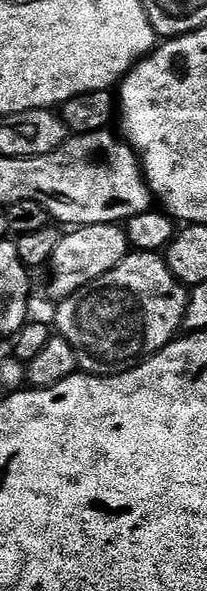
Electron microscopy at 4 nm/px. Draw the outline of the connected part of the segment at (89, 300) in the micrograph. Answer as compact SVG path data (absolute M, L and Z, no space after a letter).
M130 250L129 255L111 269L111 273L103 273L103 277L95 277L83 289L71 293L69 299L60 300L57 307L57 331L60 338L71 345L77 358L77 366L86 375L114 374L115 367L109 363L125 365L130 361L141 361L157 351L161 351L168 343L178 338L185 322L189 288L180 283L165 264L164 254L155 251Z

